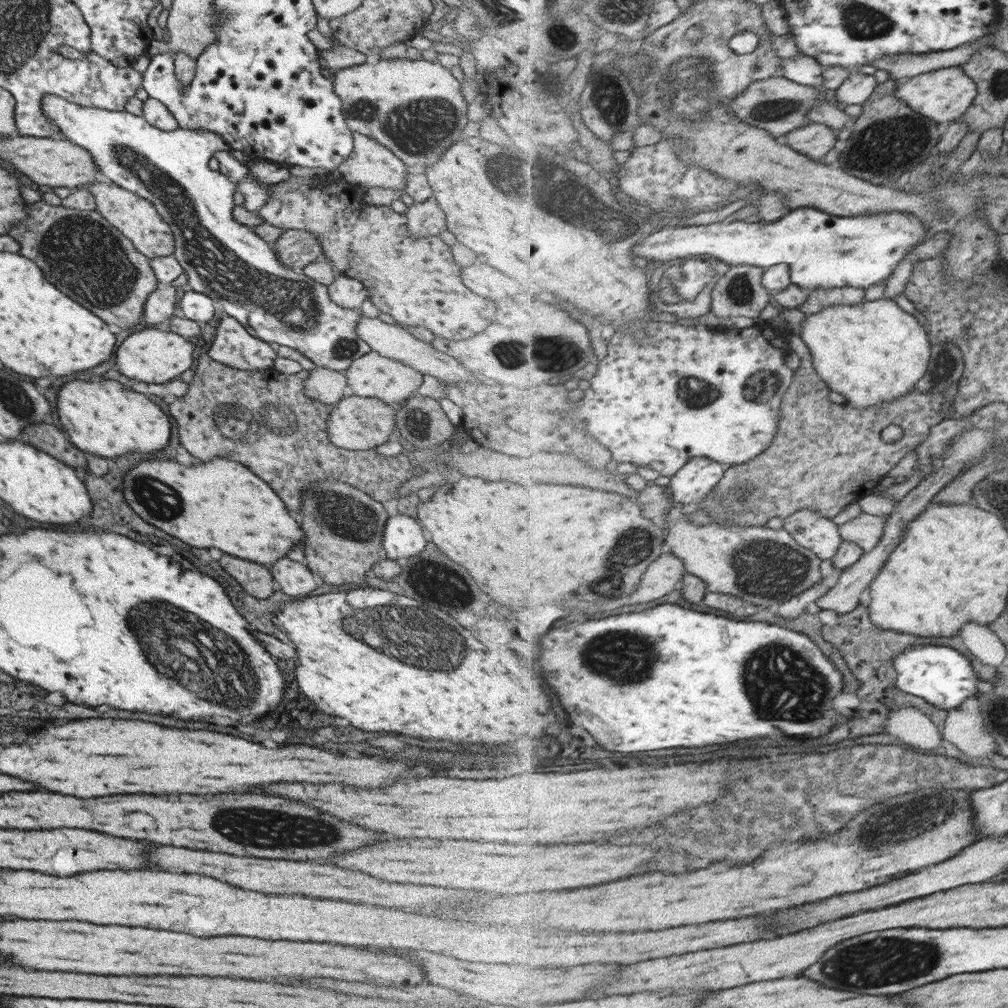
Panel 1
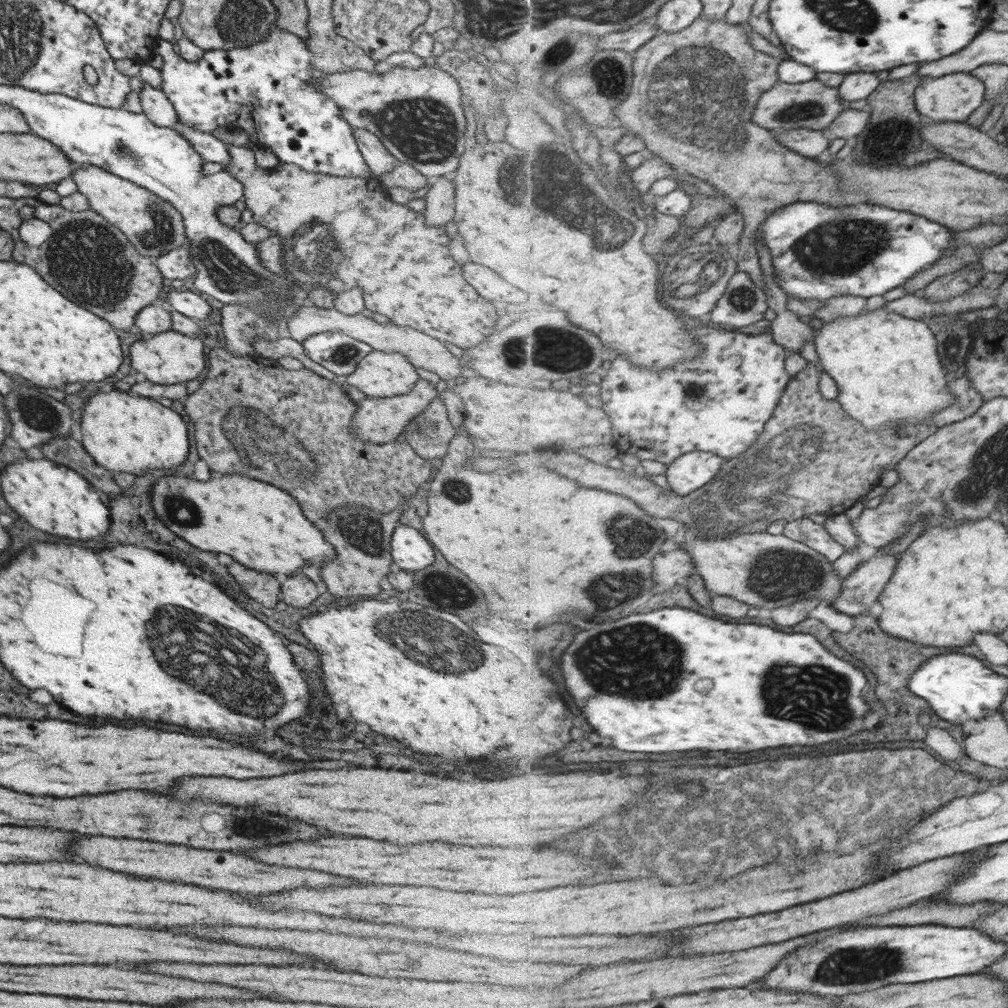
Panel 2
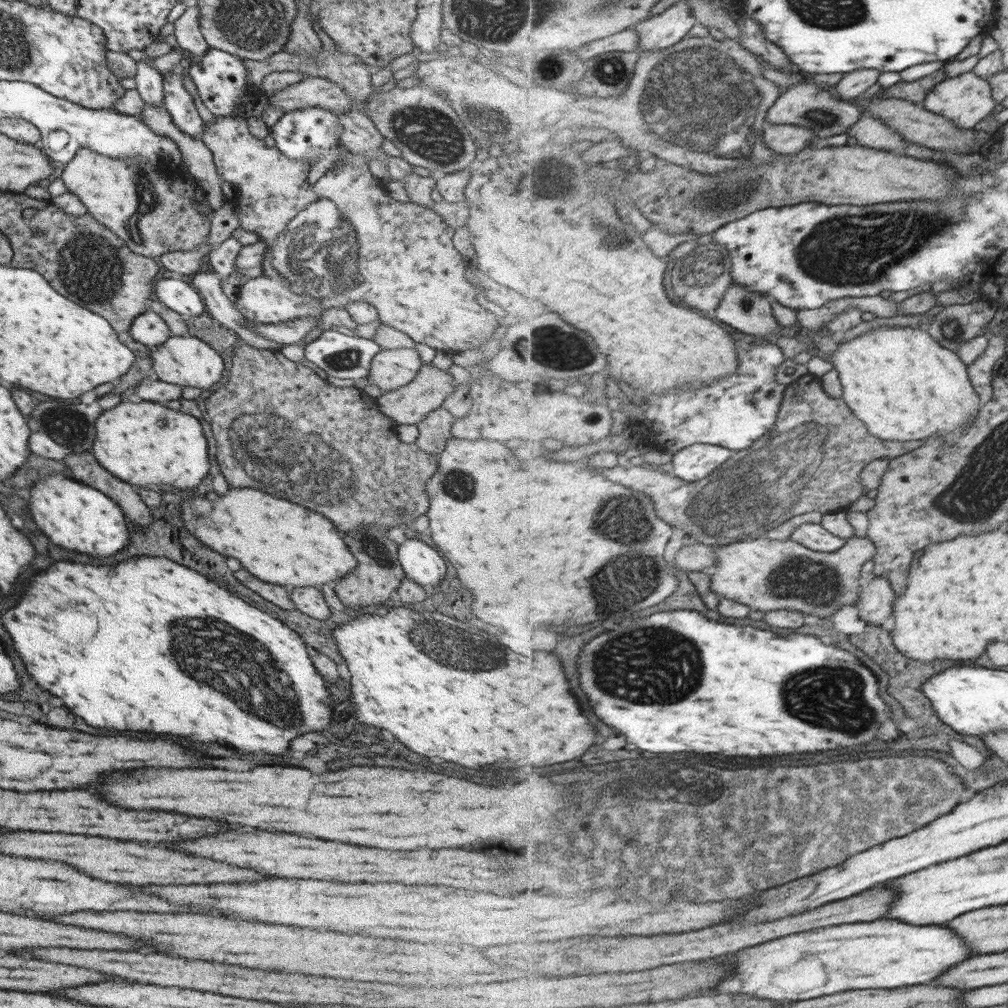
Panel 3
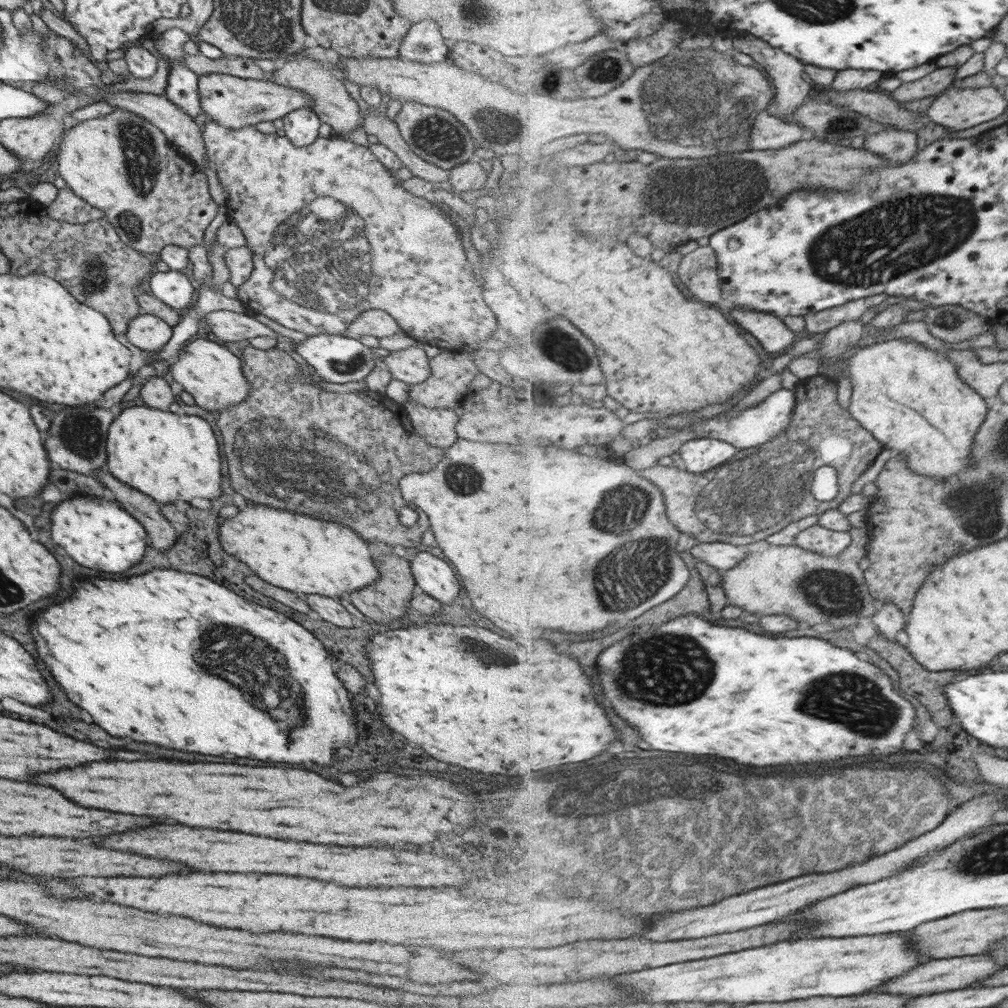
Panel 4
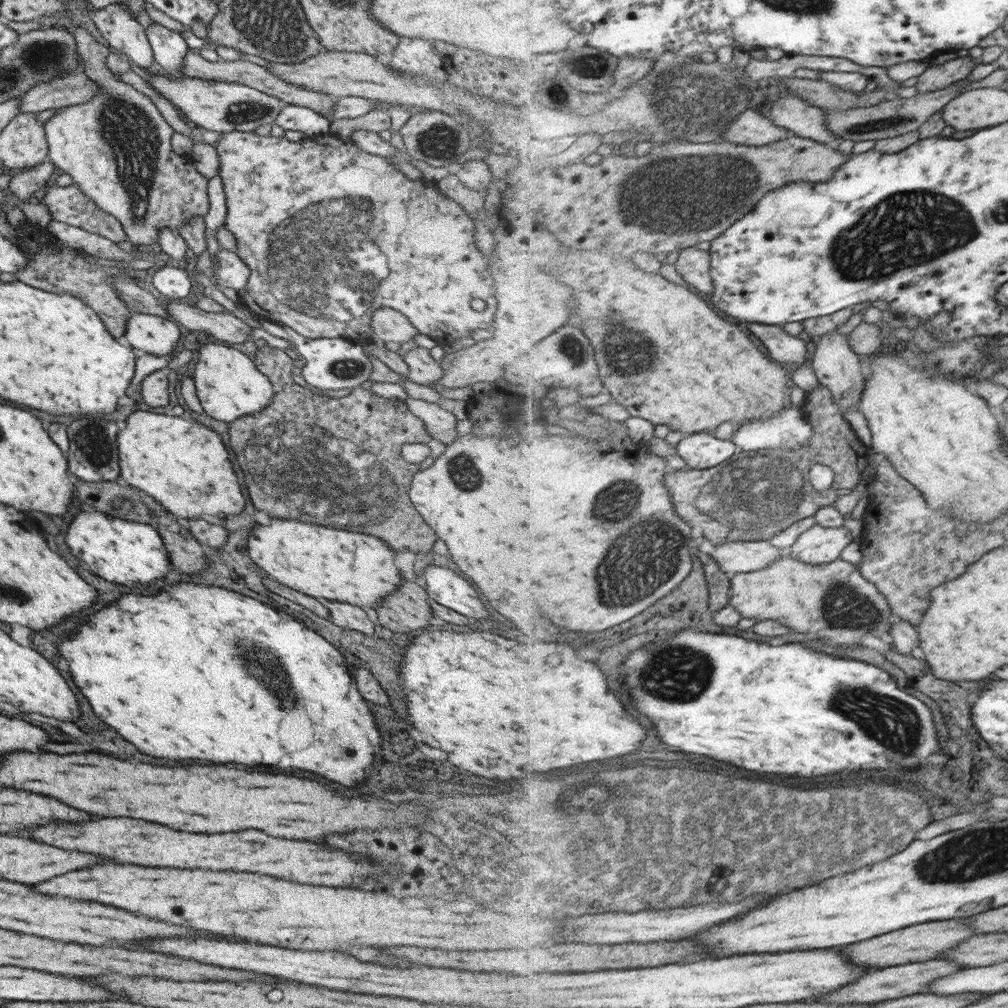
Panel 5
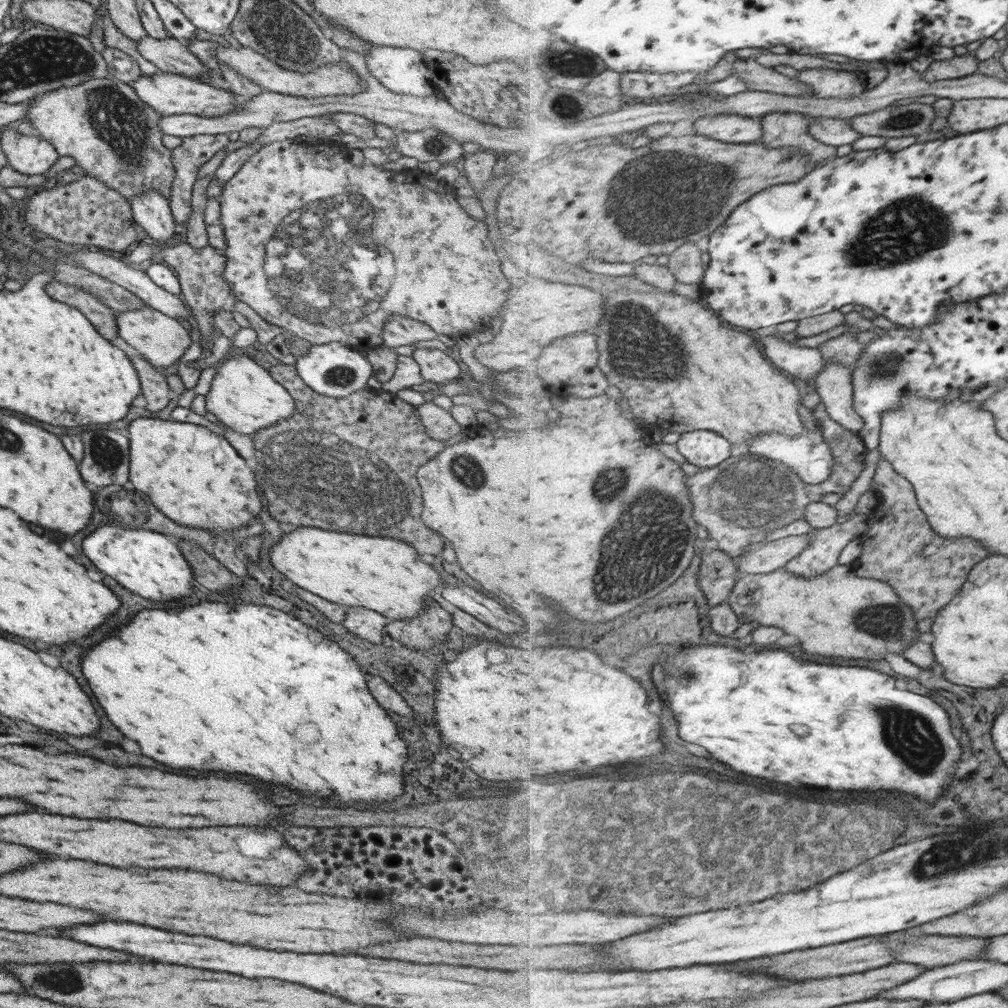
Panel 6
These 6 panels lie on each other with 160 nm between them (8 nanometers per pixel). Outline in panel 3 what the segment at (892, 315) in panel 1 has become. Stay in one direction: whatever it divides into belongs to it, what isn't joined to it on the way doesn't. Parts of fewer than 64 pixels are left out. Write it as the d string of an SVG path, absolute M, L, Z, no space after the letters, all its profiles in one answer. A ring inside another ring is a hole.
M877 327L877 329L870 330L857 338L845 343L838 343L837 349L833 348L832 366L837 369L840 374L840 379L844 388L844 399L849 408L865 421L866 427L873 436L878 436L879 439L889 441L909 442L915 440L932 441L940 438L944 442L944 446L952 446L954 442L959 443L960 438L964 438L964 432L968 426L972 426L976 422L976 418L980 414L980 409L983 407L982 398L977 392L977 389L972 385L968 365L963 364L961 358L957 356L955 351L945 348L940 342L933 339L928 333L927 329L907 327Z

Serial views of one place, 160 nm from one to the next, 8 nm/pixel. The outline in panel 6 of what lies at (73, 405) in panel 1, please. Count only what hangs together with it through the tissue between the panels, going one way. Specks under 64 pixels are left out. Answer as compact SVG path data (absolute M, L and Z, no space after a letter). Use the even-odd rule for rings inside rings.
M137 417L126 429L129 432L127 482L131 482L135 490L145 492L151 504L175 524L207 531L236 530L248 526L258 516L261 496L253 478L253 464L240 457L227 440L213 430L201 425L150 417Z

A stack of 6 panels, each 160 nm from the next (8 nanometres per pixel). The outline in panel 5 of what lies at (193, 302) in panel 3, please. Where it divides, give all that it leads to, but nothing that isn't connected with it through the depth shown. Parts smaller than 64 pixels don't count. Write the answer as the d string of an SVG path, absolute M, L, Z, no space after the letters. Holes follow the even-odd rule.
M158 265L150 274L153 288L171 301L185 298L191 290L190 278L183 269Z

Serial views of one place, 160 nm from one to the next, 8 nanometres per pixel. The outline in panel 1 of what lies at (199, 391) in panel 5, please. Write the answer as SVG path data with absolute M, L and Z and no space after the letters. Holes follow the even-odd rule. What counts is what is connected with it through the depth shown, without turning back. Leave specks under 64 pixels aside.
M153 327L143 328L141 332L131 334L117 346L115 350L115 366L117 370L131 378L131 380L141 381L149 384L163 384L168 380L179 377L181 372L189 370L193 358L193 344L174 334L173 332L161 332Z

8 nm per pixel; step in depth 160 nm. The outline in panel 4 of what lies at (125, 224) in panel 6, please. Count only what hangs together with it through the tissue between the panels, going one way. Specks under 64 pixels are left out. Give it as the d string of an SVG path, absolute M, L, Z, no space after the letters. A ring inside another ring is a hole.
M66 186L64 189L59 189L56 194L53 202L46 206L47 215L54 220L82 226L87 222L104 218L101 212L87 205Z

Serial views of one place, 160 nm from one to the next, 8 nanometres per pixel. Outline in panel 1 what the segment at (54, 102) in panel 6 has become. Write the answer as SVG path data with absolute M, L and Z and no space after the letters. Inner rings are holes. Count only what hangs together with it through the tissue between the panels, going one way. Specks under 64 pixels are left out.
M99 179L87 186L94 199L95 211L113 226L131 244L137 252L147 260L156 257L170 256L174 252L174 238L169 226L159 217L153 204L139 198L137 194L129 192L109 180Z

